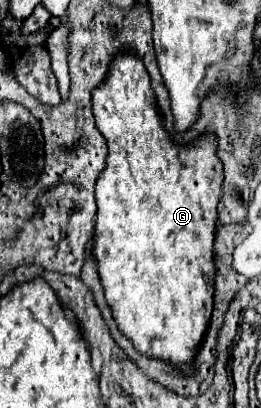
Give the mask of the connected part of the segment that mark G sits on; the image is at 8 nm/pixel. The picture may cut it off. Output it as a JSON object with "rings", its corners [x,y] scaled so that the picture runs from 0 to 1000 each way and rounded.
{"rings":[[[452,132],[444,147],[421,157],[414,191],[398,206],[383,206],[352,225],[352,255],[360,255],[360,284],[368,284],[368,309],[391,324],[391,333],[414,348],[414,387],[406,387],[406,412],[391,431],[368,446],[368,583],[360,583],[360,632],[368,632],[368,657],[398,701],[406,740],[429,760],[429,775],[460,804],[460,814],[513,843],[513,853],[544,873],[582,873],[598,882],[636,887],[644,897],[674,902],[682,917],[697,922],[736,922],[736,873],[766,858],[766,843],[782,838],[789,809],[797,809],[797,784],[812,775],[812,667],[828,667],[828,647],[812,647],[812,598],[828,583],[828,539],[835,539],[835,500],[843,500],[843,466],[851,466],[851,397],[828,382],[828,343],[812,333],[782,333],[751,343],[736,358],[667,358],[659,343],[644,338],[636,319],[621,314],[621,279],[598,255],[598,235],[575,216],[575,186],[552,167],[552,157],[513,137],[513,132]]]}

